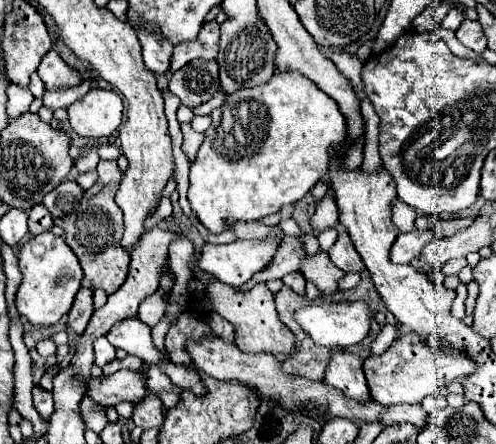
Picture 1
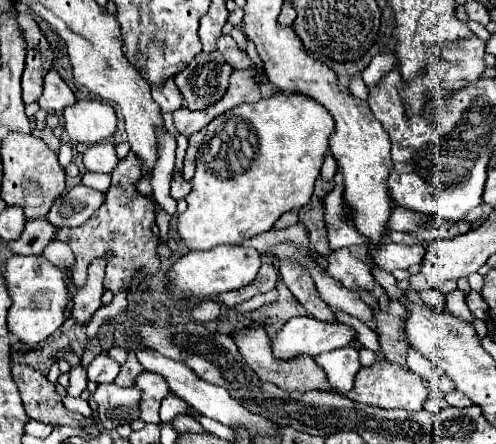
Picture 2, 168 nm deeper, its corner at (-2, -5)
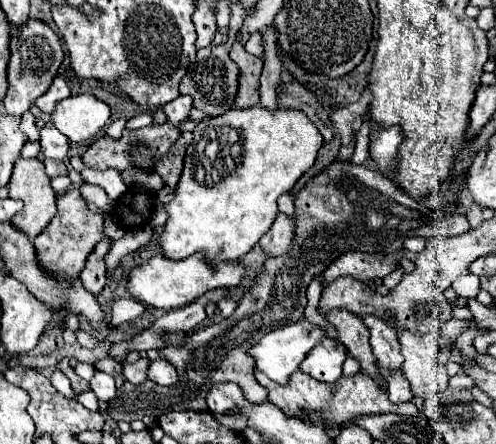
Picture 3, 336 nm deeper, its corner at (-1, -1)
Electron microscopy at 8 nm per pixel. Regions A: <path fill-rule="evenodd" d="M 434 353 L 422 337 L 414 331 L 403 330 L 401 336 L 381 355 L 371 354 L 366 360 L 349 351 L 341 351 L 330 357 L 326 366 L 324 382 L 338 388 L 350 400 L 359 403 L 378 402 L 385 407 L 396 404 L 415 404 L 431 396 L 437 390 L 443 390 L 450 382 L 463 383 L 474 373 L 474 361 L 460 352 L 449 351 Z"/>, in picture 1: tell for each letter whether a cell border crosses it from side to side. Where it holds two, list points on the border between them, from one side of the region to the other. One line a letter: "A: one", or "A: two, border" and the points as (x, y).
A: two, border (364, 360), (362, 362), (362, 369), (369, 388), (369, 396), (372, 400)

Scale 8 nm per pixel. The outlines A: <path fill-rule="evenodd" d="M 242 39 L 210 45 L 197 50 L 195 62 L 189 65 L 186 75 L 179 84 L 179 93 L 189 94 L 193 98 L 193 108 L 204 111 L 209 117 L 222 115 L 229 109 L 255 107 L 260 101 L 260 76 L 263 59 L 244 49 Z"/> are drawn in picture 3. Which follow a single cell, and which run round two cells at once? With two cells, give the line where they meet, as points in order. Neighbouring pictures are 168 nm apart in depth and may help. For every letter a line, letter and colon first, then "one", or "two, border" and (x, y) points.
A: two, border (233, 42), (229, 51), (229, 57), (237, 66), (237, 88), (232, 102), (233, 107)

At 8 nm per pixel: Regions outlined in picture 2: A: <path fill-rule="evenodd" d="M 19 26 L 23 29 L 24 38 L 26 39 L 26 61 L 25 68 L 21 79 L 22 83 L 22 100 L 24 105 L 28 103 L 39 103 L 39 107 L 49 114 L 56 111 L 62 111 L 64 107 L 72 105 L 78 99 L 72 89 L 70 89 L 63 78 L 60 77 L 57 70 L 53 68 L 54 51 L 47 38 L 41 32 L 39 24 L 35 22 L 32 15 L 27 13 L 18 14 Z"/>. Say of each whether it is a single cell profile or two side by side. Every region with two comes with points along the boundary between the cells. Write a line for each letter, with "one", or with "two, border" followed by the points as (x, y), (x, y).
A: two, border (52, 68), (43, 78), (42, 92), (36, 101)

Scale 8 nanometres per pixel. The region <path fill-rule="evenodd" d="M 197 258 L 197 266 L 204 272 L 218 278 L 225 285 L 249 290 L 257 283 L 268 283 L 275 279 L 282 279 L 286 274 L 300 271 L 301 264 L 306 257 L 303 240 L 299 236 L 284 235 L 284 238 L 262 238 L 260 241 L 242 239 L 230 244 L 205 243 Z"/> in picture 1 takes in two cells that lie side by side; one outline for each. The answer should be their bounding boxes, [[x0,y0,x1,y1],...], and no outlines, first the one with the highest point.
[[240,235,306,290],[196,237,282,288]]

